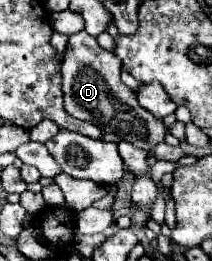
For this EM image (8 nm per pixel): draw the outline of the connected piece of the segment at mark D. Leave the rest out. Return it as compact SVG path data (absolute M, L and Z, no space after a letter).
M79 31L69 37L65 57L61 61L61 75L65 111L69 111L69 115L75 119L89 121L101 127L105 133L117 133L123 141L129 141L133 147L139 147L147 153L163 141L163 121L153 119L153 115L139 105L135 91L121 81L121 61L111 51L103 49L87 31Z

